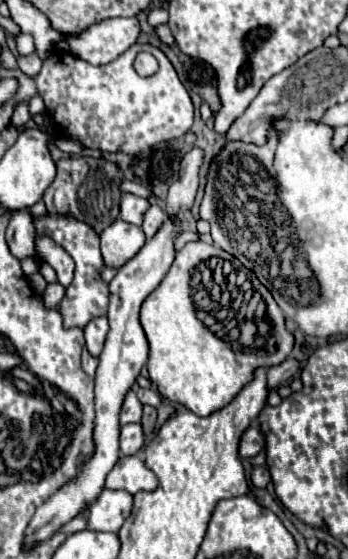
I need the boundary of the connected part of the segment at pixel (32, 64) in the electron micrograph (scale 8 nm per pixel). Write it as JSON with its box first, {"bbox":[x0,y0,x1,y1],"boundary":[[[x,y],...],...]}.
{"bbox":[17,52,41,76],"boundary":[[[35,52],[29,54],[29,56],[17,54],[17,64],[19,64],[19,68],[21,68],[25,74],[29,74],[29,76],[37,76],[37,72],[41,70],[41,58],[39,58]]]}

